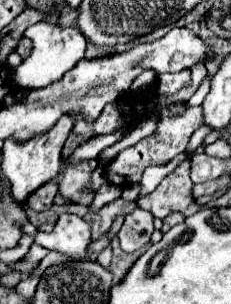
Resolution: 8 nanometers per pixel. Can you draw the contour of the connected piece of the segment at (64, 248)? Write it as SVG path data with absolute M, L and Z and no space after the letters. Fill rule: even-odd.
M68 213L60 215L52 233L41 233L33 228L31 223L25 224L21 231L22 234L33 234L35 242L46 247L48 251L58 251L72 261L88 259L92 233L90 233L90 225L78 215L68 215Z

